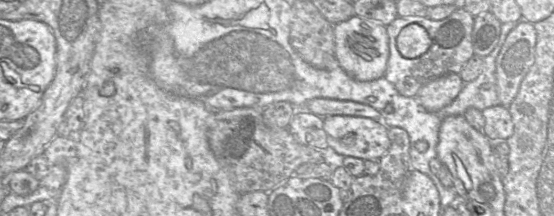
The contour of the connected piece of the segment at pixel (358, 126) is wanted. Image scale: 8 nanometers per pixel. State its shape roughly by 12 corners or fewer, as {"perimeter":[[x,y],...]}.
{"perimeter":[[323,116],[338,154],[379,160],[390,147],[385,122]]}

